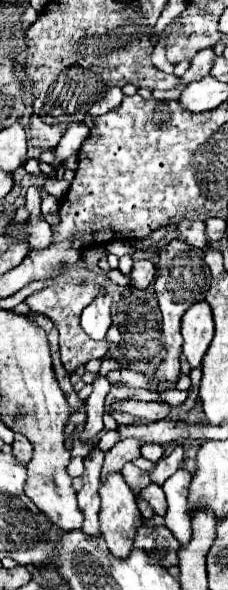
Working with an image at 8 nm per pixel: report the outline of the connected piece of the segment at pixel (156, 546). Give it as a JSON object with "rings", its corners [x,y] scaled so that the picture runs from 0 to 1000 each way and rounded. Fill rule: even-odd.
{"rings":[[[684,890],[684,893],[614,893],[605,907],[588,914],[588,927],[640,934],[640,941],[702,954],[719,964],[746,964],[772,958],[772,934],[789,931],[789,920],[746,903],[737,893]]]}

